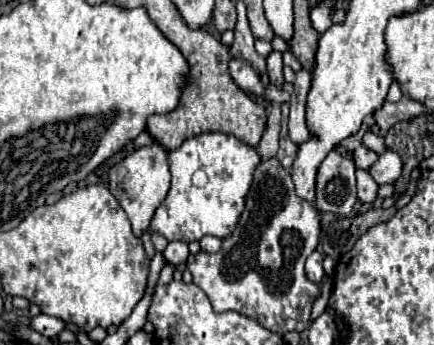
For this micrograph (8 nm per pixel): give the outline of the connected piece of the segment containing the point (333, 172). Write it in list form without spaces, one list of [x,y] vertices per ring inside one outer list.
[[[332,149],[318,169],[316,207],[336,215],[348,215],[356,203],[354,159]]]

